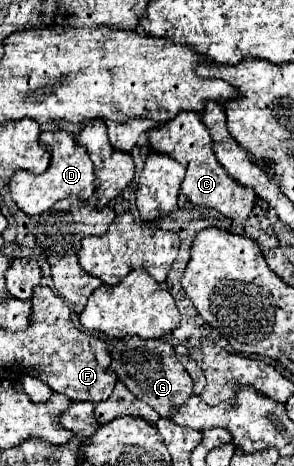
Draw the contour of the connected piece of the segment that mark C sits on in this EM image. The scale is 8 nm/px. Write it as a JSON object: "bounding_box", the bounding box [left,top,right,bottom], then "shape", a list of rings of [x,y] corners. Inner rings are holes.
{"bounding_box":[147,112,257,220],"shape":[[[179,112],[173,120],[161,124],[159,128],[149,130],[147,142],[151,150],[157,150],[159,154],[167,154],[187,168],[185,180],[181,184],[181,192],[187,196],[191,204],[213,208],[231,220],[247,220],[251,216],[257,198],[253,188],[245,188],[227,176],[227,172],[223,170],[223,166],[217,162],[213,154],[211,136],[197,112]]]}

